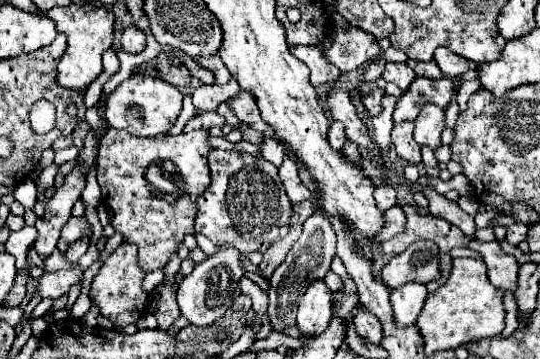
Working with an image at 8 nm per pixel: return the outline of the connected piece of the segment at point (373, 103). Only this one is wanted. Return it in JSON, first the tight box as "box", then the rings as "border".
{"box":[361,89,385,117],"border":[[[375,89],[375,91],[371,91],[369,95],[363,95],[361,97],[361,101],[363,101],[363,105],[365,105],[365,109],[367,109],[367,113],[371,115],[371,117],[375,117],[377,113],[381,113],[381,97],[385,95],[385,91],[383,89]]]}

